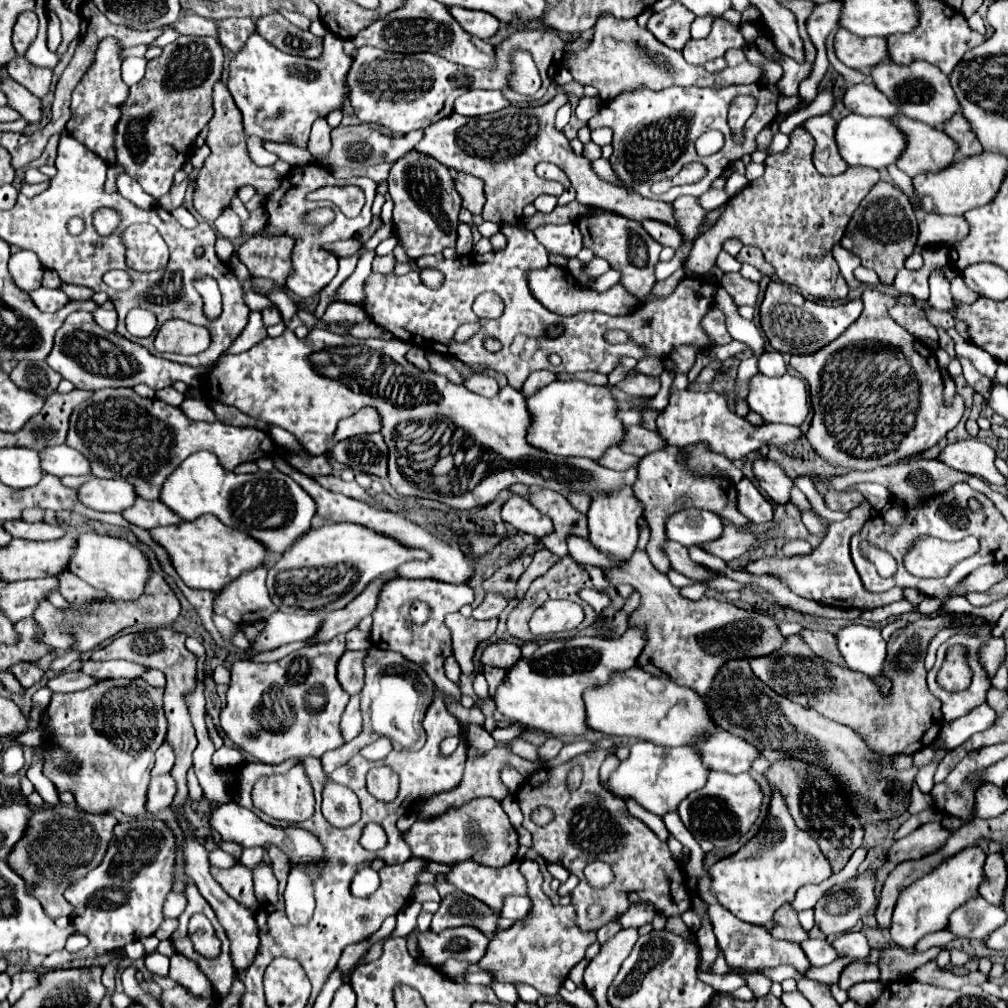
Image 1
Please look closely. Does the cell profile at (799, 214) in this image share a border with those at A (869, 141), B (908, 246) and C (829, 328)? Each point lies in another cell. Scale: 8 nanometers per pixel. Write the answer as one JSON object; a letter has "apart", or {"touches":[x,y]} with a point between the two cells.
{"A":{"touches":[867,167]},"B":{"touches":[858,207]},"C":{"touches":[804,293]}}

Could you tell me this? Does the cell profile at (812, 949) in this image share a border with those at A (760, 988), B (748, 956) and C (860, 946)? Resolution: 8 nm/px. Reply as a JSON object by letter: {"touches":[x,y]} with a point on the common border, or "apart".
{"A":"apart","B":{"touches":[805,954]},"C":{"touches":[835,948]}}

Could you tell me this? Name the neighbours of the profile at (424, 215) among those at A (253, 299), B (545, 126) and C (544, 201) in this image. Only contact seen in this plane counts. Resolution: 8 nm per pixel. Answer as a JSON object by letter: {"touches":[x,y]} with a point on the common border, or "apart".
{"A":"apart","B":{"touches":[432,158]},"C":"apart"}

